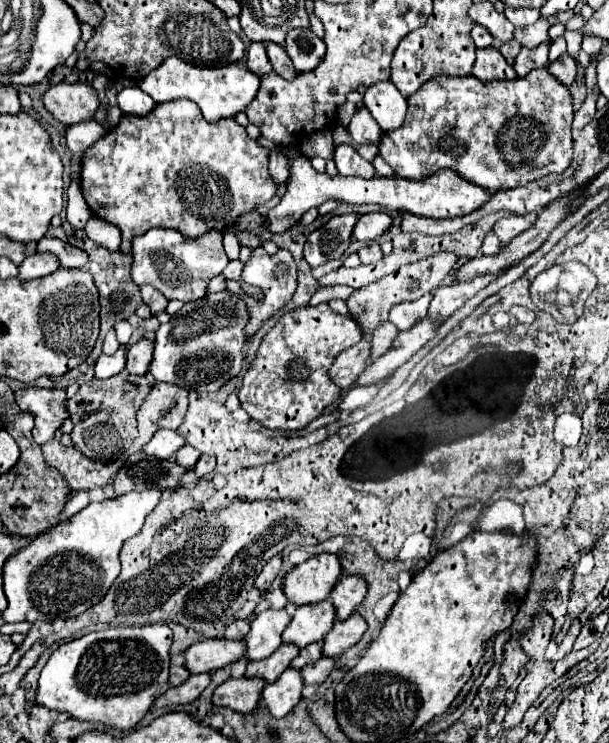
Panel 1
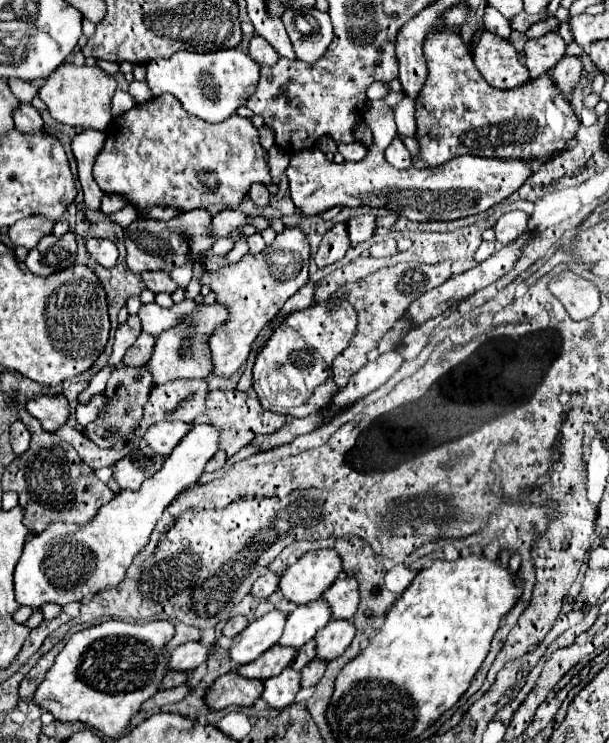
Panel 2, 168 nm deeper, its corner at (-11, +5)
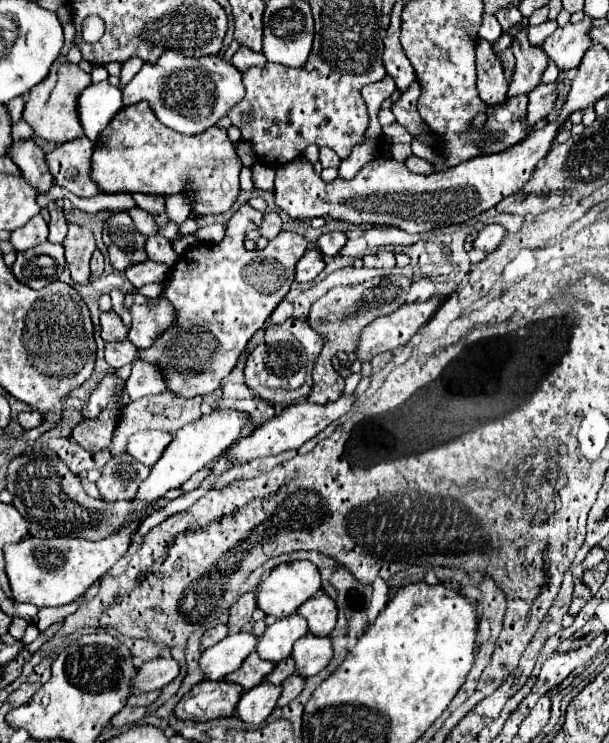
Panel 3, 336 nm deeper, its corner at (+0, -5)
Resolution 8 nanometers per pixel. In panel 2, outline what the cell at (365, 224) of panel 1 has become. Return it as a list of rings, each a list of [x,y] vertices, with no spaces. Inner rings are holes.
[[[358,215],[358,217],[350,217],[346,221],[346,231],[348,231],[348,239],[352,245],[362,243],[366,239],[370,239],[374,235],[374,215]]]

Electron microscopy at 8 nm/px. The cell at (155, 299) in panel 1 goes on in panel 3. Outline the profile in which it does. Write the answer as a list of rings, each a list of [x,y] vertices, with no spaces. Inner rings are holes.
[[[145,261],[145,263],[139,263],[139,265],[133,265],[125,271],[127,279],[131,281],[131,285],[135,289],[141,289],[143,285],[149,285],[149,283],[161,283],[167,275],[169,267],[163,265],[163,263],[155,263],[155,261]]]

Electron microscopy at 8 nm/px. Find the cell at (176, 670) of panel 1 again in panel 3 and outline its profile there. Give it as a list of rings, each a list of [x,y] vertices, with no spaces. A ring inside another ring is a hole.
[[[151,691],[151,693],[133,693],[133,697],[129,697],[127,705],[135,707],[135,705],[143,705],[143,707],[149,707],[151,703],[155,703],[159,699],[161,691]]]

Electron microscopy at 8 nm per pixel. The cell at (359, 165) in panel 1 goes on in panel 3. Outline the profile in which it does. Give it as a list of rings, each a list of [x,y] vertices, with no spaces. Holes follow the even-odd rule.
[[[329,147],[321,149],[321,159],[319,161],[323,163],[323,167],[335,167],[335,169],[339,169],[339,165],[341,165],[339,155],[335,155],[335,151],[329,149]]]

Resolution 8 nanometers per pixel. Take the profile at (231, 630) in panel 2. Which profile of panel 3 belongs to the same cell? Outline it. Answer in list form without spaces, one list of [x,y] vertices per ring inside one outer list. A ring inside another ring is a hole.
[[[217,625],[217,627],[213,627],[213,629],[209,629],[205,635],[203,635],[203,639],[201,639],[201,647],[203,649],[209,649],[209,647],[213,647],[215,643],[219,643],[223,637],[227,637],[229,635],[229,629],[227,629],[227,625]]]

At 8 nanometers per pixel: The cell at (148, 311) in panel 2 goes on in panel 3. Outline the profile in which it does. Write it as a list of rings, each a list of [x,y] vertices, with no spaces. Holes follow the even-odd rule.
[[[159,299],[157,307],[133,305],[131,319],[129,341],[137,349],[149,349],[157,341],[157,335],[161,335],[165,327],[173,325],[173,307],[169,307],[165,299]]]

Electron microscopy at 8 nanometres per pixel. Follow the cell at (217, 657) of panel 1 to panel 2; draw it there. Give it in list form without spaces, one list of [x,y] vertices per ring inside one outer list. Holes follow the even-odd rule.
[[[198,641],[196,643],[184,643],[180,647],[176,647],[168,659],[168,667],[176,669],[176,671],[190,671],[196,669],[200,663],[204,663],[208,659],[210,649],[202,647]]]

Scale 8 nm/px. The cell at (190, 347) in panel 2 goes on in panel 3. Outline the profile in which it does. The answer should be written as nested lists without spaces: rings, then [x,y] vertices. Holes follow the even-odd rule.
[[[137,359],[133,363],[125,389],[127,389],[129,399],[135,401],[141,397],[165,391],[165,381],[161,379],[161,371],[157,371],[157,367],[153,367],[153,363],[141,363],[141,359]]]

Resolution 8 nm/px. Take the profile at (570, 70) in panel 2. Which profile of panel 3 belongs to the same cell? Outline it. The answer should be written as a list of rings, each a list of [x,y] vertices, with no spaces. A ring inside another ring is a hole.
[[[541,83],[529,93],[529,111],[527,111],[527,121],[529,125],[535,125],[537,121],[545,119],[557,101],[557,83]]]

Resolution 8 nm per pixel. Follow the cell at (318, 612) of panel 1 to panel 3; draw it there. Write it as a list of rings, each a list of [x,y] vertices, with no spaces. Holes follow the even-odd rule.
[[[293,613],[285,619],[279,619],[275,621],[273,625],[269,625],[263,633],[263,637],[259,639],[259,645],[257,645],[257,653],[261,659],[265,661],[273,661],[273,663],[279,663],[283,661],[285,657],[291,655],[291,647],[297,639],[305,637],[309,633],[307,629],[307,623],[301,615]]]

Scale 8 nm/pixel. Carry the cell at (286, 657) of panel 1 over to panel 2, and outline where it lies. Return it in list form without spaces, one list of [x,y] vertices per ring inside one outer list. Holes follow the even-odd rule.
[[[274,645],[266,653],[262,653],[262,657],[258,657],[256,661],[240,665],[240,675],[242,677],[256,677],[256,679],[264,681],[268,677],[280,675],[282,669],[286,669],[294,657],[296,657],[296,649]]]

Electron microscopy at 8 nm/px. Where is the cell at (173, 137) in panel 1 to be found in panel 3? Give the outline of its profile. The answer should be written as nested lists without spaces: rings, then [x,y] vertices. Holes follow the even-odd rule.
[[[139,101],[137,105],[123,107],[105,131],[101,131],[95,153],[91,179],[101,187],[103,193],[145,193],[145,195],[187,195],[191,199],[191,213],[199,215],[221,215],[229,211],[235,203],[241,187],[239,187],[239,171],[243,163],[235,151],[235,145],[227,137],[227,129],[209,127],[199,135],[181,135],[169,127],[165,127],[151,111],[149,103]]]

